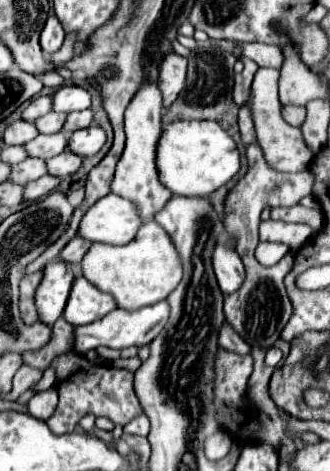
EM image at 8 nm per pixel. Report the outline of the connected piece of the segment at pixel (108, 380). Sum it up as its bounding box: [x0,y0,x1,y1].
[46,354,142,434]

